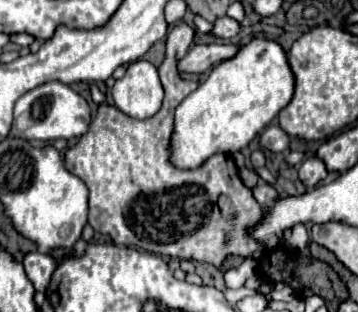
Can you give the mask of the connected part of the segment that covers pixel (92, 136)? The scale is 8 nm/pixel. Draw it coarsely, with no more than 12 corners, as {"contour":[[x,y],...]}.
{"contour":[[194,29],[168,33],[154,117],[102,103],[64,163],[114,243],[206,261],[264,249],[230,155],[168,161]]}

